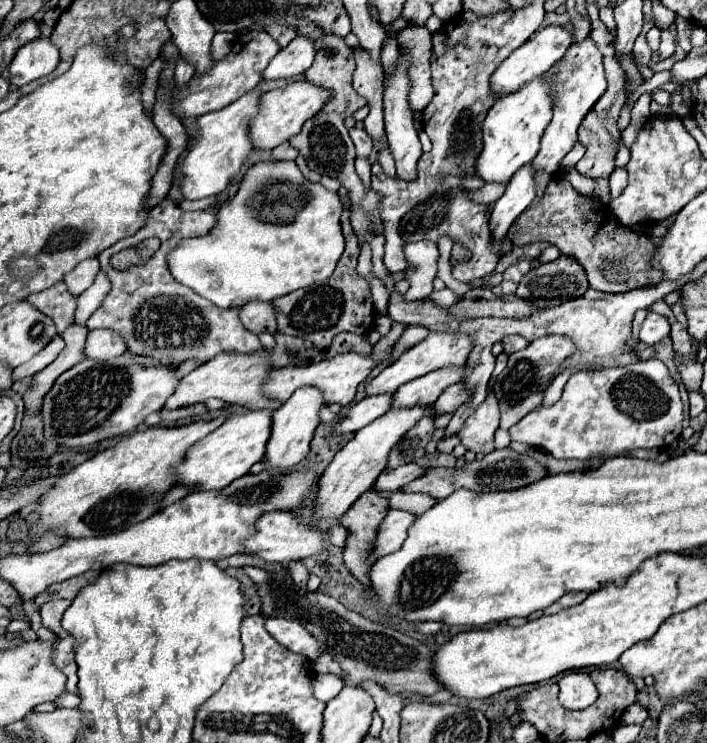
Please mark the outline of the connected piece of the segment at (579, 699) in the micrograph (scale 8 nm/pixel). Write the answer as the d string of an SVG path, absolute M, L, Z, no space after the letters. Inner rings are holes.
M573 672L565 674L559 680L559 702L567 710L585 710L597 700L597 688L591 682L589 674L585 672Z

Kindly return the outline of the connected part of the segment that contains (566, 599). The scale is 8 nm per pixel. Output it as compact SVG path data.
M565 594L565 596L561 596L557 602L553 602L553 606L547 606L547 608L543 610L543 614L557 614L557 612L563 610L563 608L571 608L571 606L583 602L585 598L587 598L587 594Z

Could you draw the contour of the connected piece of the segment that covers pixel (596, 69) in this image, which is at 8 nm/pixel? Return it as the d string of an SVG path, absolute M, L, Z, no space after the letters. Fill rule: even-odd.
M585 38L585 42L581 42L581 46L571 46L567 50L567 54L563 56L563 60L557 62L549 70L549 74L555 74L555 78L557 78L557 90L553 94L553 110L555 112L553 112L553 120L549 122L549 126L541 138L539 154L533 160L533 166L537 168L537 198L535 198L535 202L541 198L547 182L557 178L555 172L561 168L559 162L575 146L577 128L579 128L581 120L591 110L591 106L597 102L597 98L601 98L603 92L607 90L607 80L605 80L605 72L603 72L603 54L595 46L593 38Z

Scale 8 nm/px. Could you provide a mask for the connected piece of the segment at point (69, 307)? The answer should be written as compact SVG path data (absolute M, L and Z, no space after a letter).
M57 282L55 286L31 294L27 298L37 310L41 310L45 316L49 316L55 326L57 326L57 334L63 334L71 322L73 322L73 312L77 308L77 300L75 296L67 290L67 286L63 282Z

